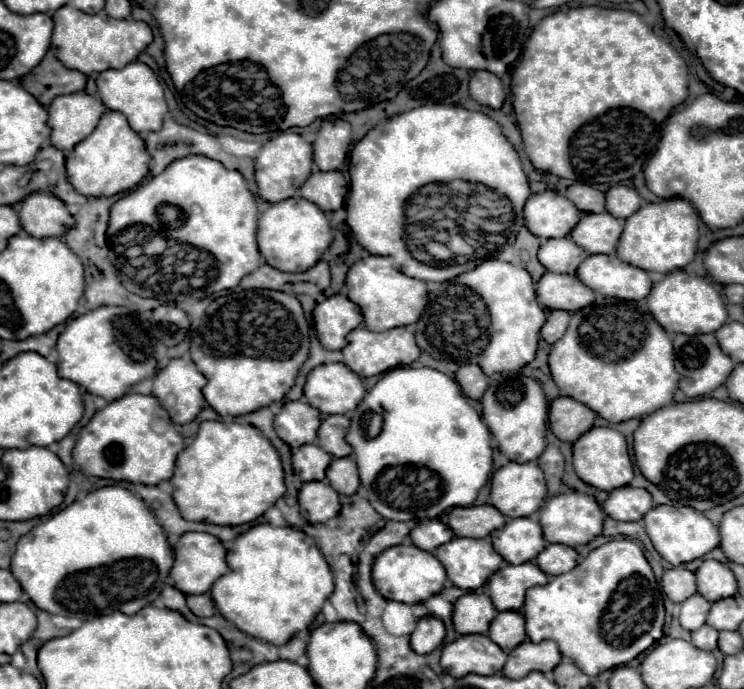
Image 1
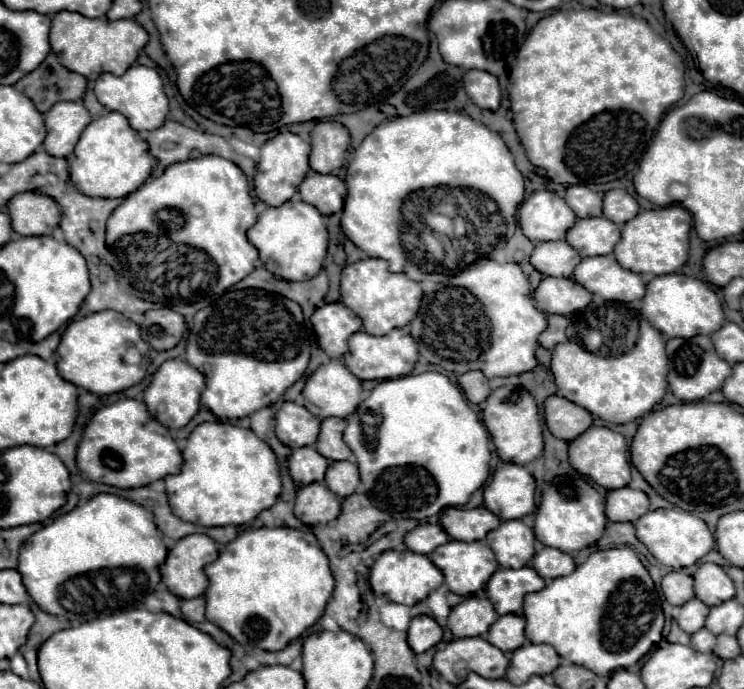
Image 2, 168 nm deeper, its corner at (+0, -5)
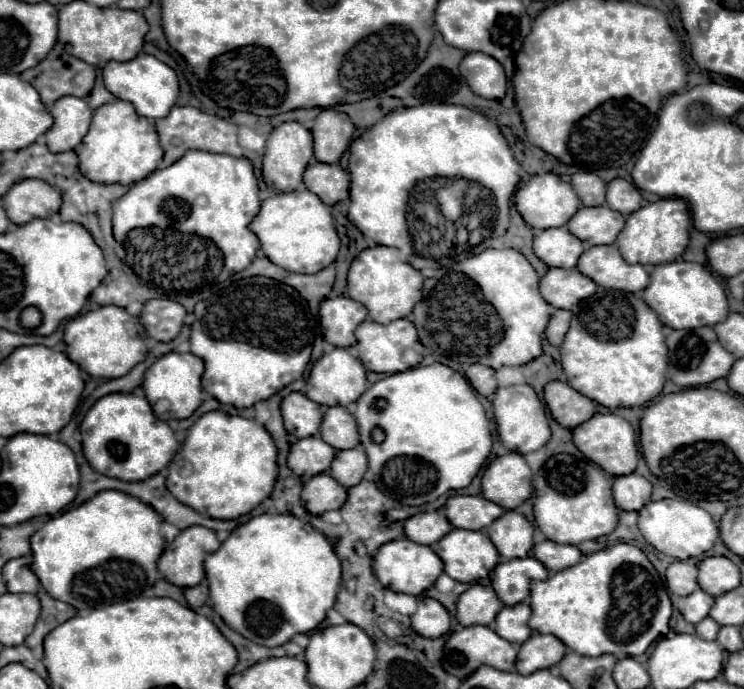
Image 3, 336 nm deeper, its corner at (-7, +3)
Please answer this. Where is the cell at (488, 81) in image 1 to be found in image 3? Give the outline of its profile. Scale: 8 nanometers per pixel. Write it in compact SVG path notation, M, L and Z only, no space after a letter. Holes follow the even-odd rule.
M469 53L459 65L461 75L467 79L473 93L485 99L503 99L507 89L507 77L499 61L485 53Z

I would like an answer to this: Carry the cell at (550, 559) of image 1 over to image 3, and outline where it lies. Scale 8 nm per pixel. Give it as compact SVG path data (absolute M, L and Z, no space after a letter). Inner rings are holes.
M543 541L533 547L533 555L543 561L543 565L557 573L561 569L573 567L581 561L581 551L575 545L559 545L553 541Z

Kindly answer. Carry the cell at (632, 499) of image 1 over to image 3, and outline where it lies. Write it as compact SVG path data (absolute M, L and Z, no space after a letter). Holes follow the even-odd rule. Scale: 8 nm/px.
M631 473L627 477L615 477L613 499L615 505L623 511L639 511L651 501L651 483L637 473Z

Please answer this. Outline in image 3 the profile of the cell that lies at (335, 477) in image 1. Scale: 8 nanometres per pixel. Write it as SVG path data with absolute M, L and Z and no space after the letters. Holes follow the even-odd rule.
M357 445L355 449L335 453L335 461L331 463L329 475L343 487L353 487L363 479L365 471L367 471L365 449L363 445Z

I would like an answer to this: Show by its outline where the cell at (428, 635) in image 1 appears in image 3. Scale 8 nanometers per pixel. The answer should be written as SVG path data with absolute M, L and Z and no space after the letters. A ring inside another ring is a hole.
M429 597L421 599L415 615L411 615L413 631L417 631L427 639L437 639L445 635L449 631L449 623L451 623L451 617L447 609L439 601Z

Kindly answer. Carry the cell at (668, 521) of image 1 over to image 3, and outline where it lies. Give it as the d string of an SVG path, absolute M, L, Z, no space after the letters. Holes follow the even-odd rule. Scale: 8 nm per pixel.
M683 498L661 499L647 503L639 511L639 531L657 551L681 561L689 557L699 557L701 553L709 551L719 537L719 527L715 525L713 517L705 509Z

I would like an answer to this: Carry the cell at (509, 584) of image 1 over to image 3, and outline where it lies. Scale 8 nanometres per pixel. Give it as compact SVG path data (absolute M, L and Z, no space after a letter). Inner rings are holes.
M525 557L499 563L495 573L491 573L491 583L497 597L505 605L517 605L529 597L531 581L545 581L547 577L549 571L541 561L535 561L535 557Z

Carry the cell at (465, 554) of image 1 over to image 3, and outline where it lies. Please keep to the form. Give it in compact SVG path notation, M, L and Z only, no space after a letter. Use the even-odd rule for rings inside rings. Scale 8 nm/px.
M453 529L447 537L433 543L431 549L445 563L445 573L461 583L489 577L501 559L493 541L481 531Z

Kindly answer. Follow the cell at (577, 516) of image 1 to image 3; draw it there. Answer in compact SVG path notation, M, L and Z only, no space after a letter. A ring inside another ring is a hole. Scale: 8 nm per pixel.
M565 453L553 455L537 473L533 485L537 491L533 507L535 521L547 539L579 545L581 541L609 535L615 529L617 509L611 497L613 479L603 473L599 465Z

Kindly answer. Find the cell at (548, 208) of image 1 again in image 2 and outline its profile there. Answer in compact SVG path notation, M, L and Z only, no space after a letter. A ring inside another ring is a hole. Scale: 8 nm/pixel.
M534 191L520 205L518 223L532 241L558 241L576 223L576 215L558 193Z

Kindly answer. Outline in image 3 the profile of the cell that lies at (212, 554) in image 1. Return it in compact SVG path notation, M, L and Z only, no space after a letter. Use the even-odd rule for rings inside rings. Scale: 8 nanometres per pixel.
M207 527L183 529L159 559L159 571L177 587L195 587L203 581L203 559L219 549L221 541Z

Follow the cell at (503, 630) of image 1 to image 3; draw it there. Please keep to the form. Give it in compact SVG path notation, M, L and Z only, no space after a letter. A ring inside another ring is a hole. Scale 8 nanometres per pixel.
M525 601L513 607L503 607L495 617L495 633L499 633L499 637L511 643L523 643L531 635L531 629L527 625L529 617L531 607Z

